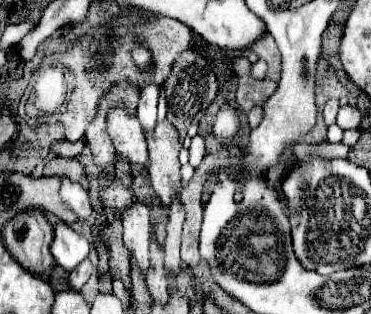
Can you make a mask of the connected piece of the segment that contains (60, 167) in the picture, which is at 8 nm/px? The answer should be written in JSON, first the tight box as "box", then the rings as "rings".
{"box":[45,158,87,188],"rings":[[[53,158],[45,164],[45,176],[65,176],[71,182],[79,182],[83,188],[87,188],[87,178],[83,172],[83,166],[77,158]]]}

